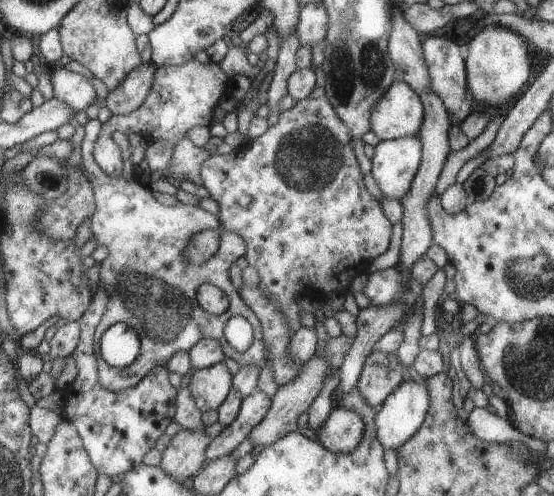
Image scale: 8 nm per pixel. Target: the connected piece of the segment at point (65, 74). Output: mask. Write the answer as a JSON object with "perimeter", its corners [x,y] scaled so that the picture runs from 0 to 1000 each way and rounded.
{"perimeter":[[[90,133],[85,141],[97,198],[119,208],[134,224],[155,222],[161,212],[170,210],[173,190],[159,157],[114,135]]]}

